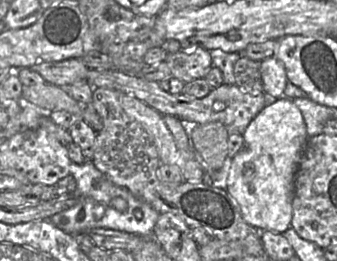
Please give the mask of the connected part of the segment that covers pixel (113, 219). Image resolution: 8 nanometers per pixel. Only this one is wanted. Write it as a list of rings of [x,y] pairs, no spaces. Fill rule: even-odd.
[[[86,160],[82,164],[72,162],[69,170],[77,182],[75,194],[78,195],[79,201],[73,206],[54,214],[49,219],[54,225],[72,235],[89,232],[95,228],[108,228],[140,237],[153,237],[153,230],[159,213],[149,203],[136,197],[127,188],[114,184],[96,168],[91,160]],[[115,197],[122,197],[127,201],[128,207],[126,210],[119,211],[111,206],[111,201]]]

